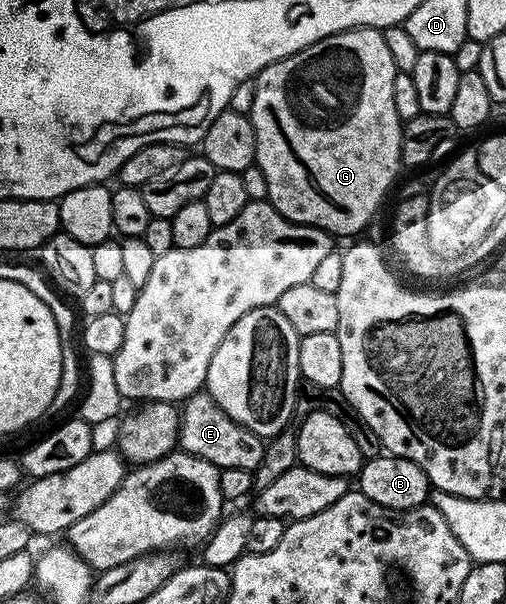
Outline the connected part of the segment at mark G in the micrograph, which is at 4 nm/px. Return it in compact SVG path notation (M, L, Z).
M355 27L352 31L341 31L337 35L329 35L302 51L296 51L285 59L267 65L255 76L255 105L251 112L255 129L255 149L257 157L255 165L263 169L263 177L267 177L268 202L273 204L278 213L290 223L299 223L302 227L318 227L334 237L353 235L361 231L373 219L377 206L385 199L389 186L397 179L397 170L402 170L401 161L401 129L403 121L399 113L395 113L395 77L399 74L395 61L391 61L391 52L387 49L384 34L375 27Z

